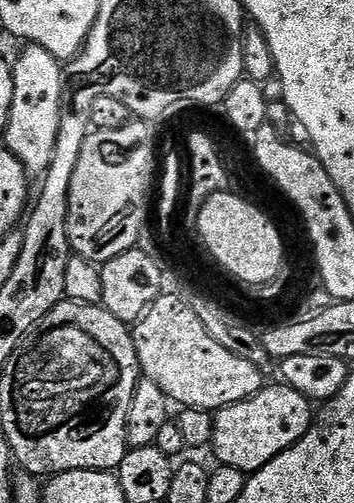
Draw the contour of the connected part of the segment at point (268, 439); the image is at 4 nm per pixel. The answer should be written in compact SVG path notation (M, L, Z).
M268 383L249 399L218 409L214 413L214 418L215 425L211 427L213 438L209 448L210 451L215 451L216 461L225 466L233 466L244 474L250 474L261 470L270 460L277 458L277 454L289 450L289 446L296 444L311 429L313 404L312 401L306 400L301 394L297 394L297 390L293 390L285 383Z

